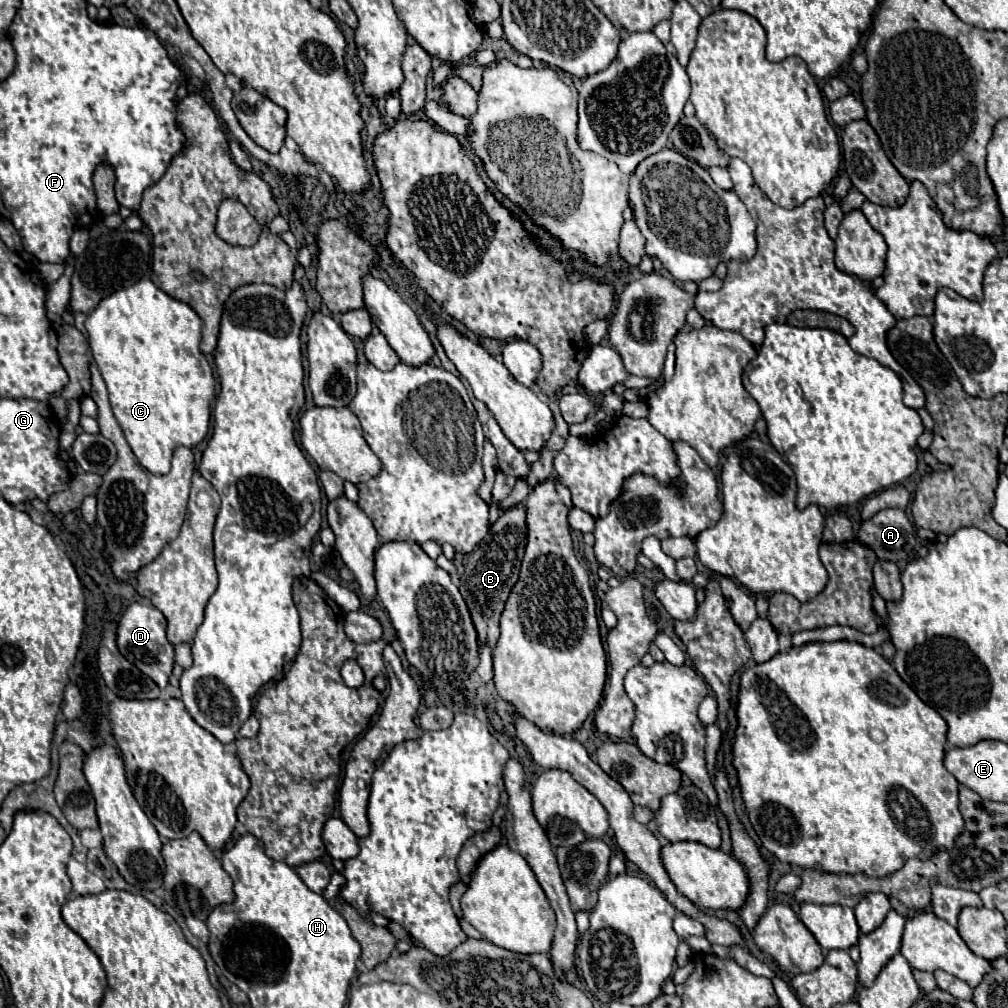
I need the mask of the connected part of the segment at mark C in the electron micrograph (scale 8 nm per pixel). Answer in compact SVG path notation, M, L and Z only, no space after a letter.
M140 280L130 288L118 290L104 298L86 318L92 356L106 382L112 412L126 436L128 446L140 466L150 474L162 476L170 472L170 458L178 446L194 448L208 432L210 402L214 398L214 376L208 360L200 352L202 320L184 302L174 300L154 286L152 280Z

